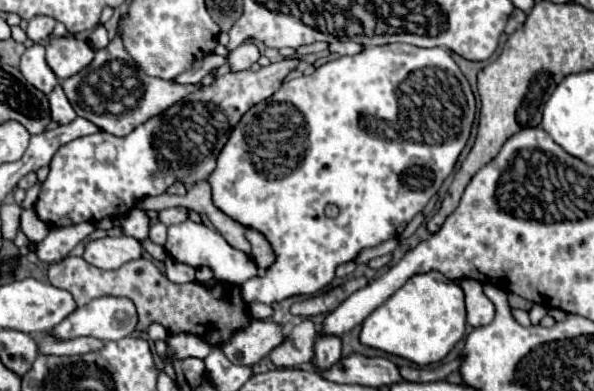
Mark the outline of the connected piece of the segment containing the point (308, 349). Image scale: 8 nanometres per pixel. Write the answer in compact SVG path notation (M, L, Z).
M303 320L297 324L285 340L271 350L269 358L277 368L293 368L313 360L313 344L315 344L315 324L311 320Z

